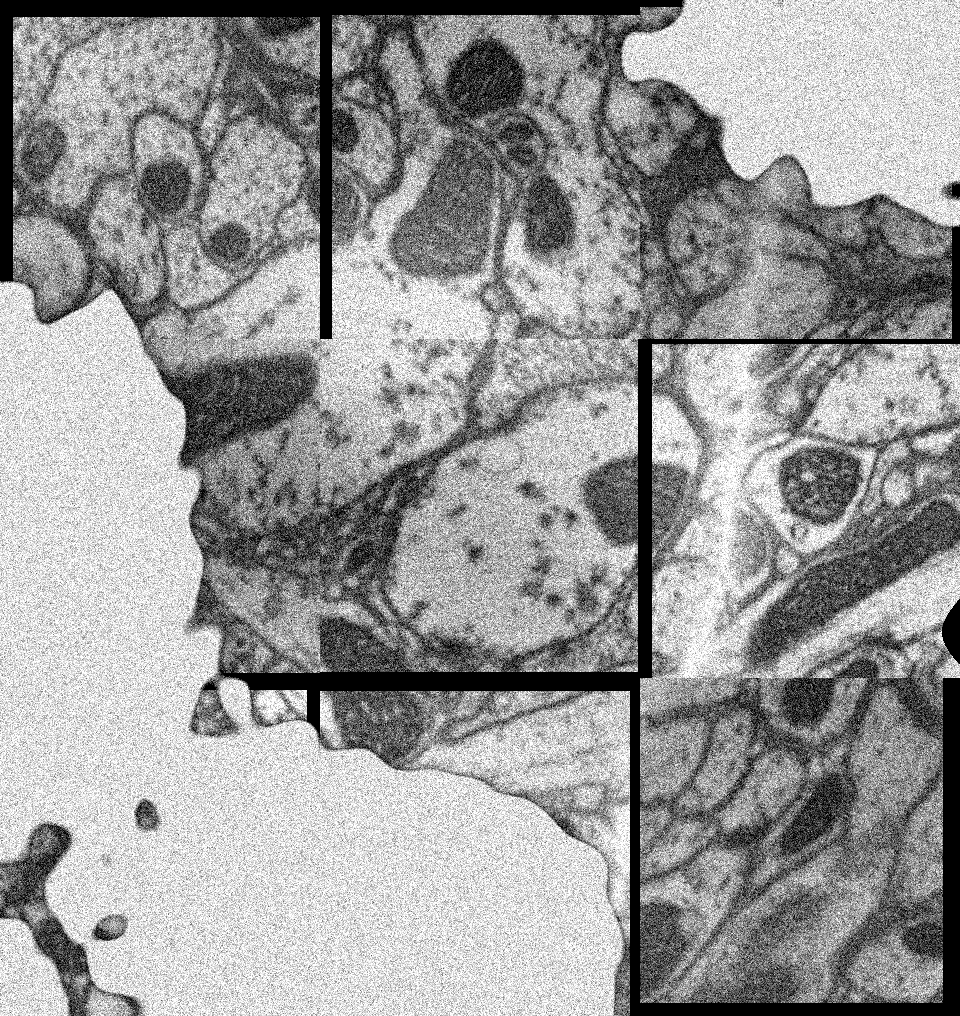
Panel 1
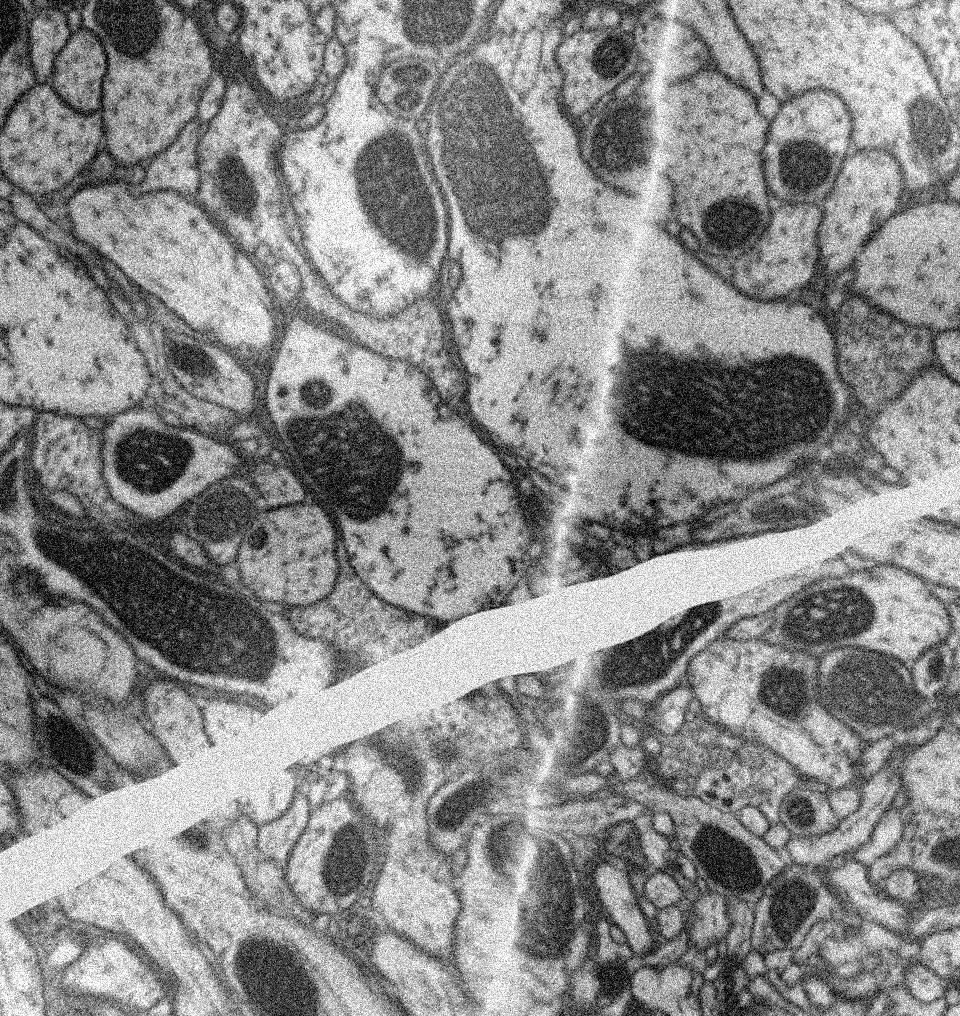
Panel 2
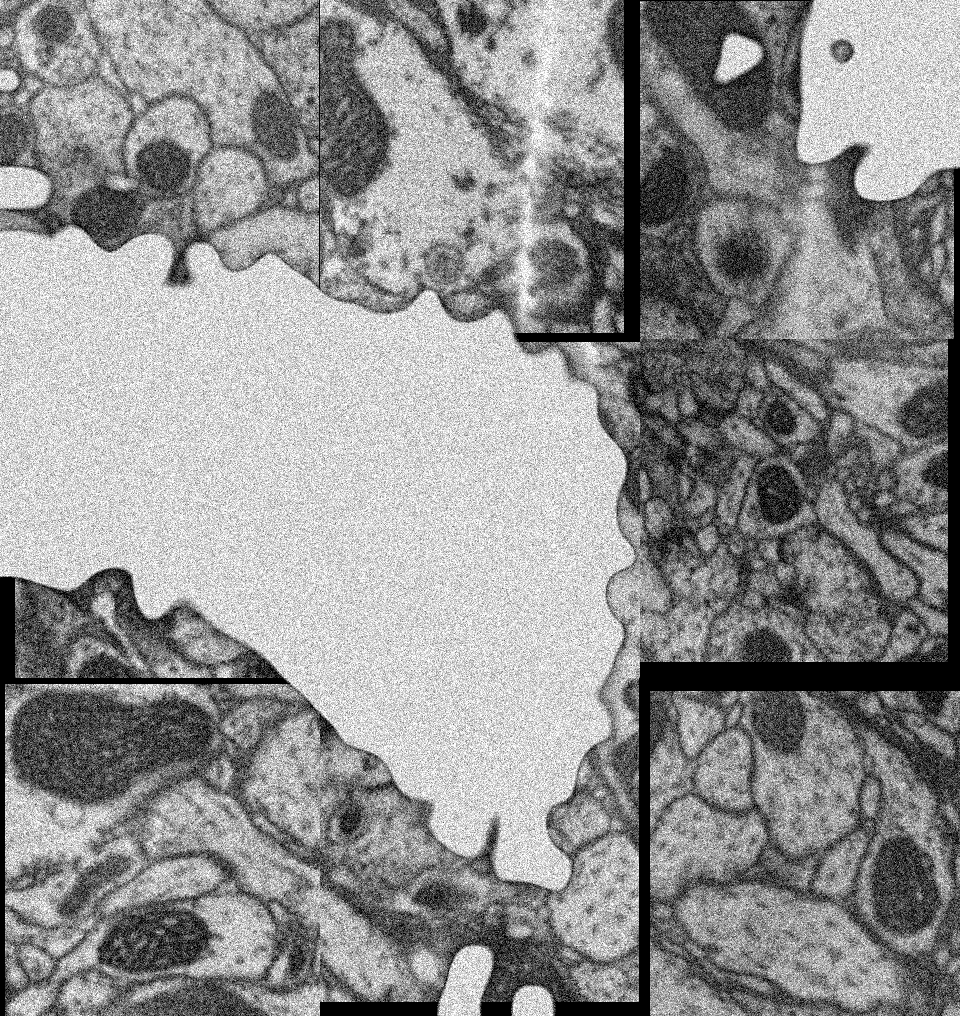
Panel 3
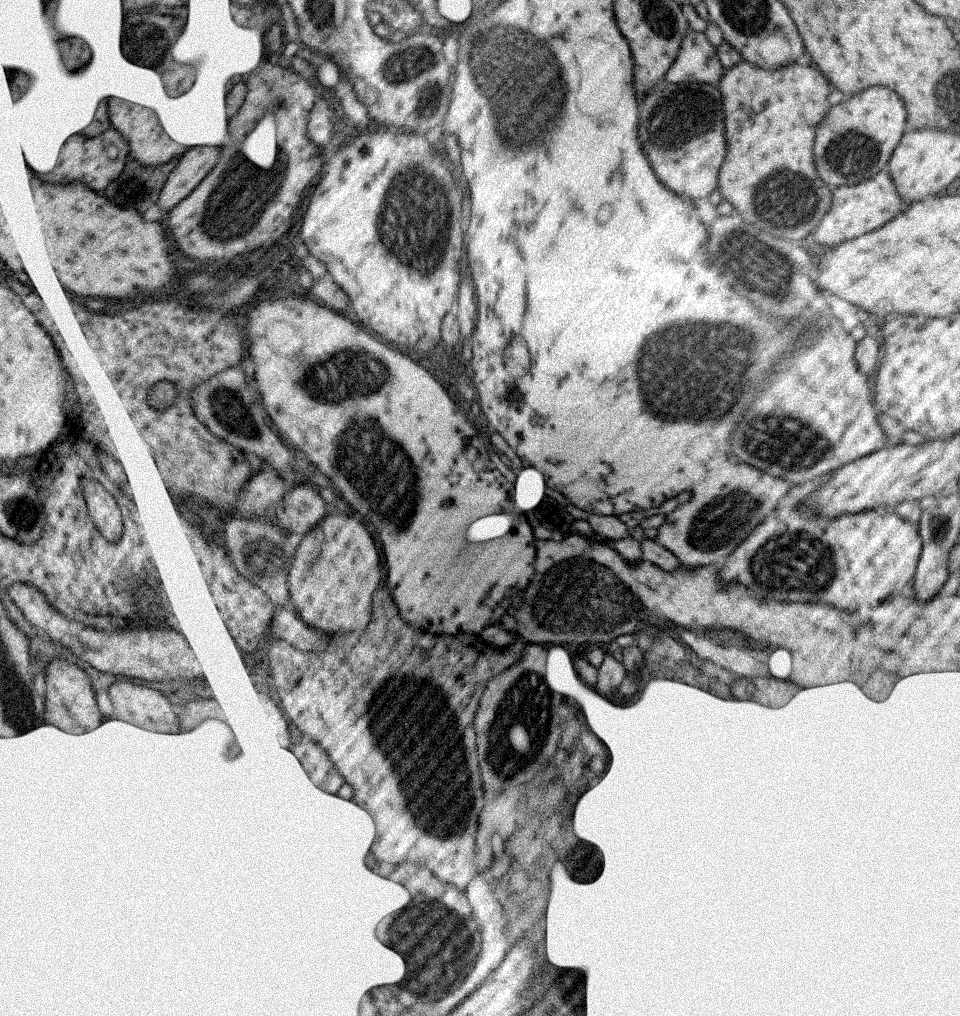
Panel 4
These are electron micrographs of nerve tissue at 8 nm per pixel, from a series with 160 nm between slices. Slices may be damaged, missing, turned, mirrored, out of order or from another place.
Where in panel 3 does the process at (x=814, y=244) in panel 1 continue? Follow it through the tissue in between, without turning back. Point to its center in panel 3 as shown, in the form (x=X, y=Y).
(x=839, y=870)

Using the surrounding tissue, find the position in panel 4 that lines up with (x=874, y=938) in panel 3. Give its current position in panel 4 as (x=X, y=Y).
(x=193, y=253)

